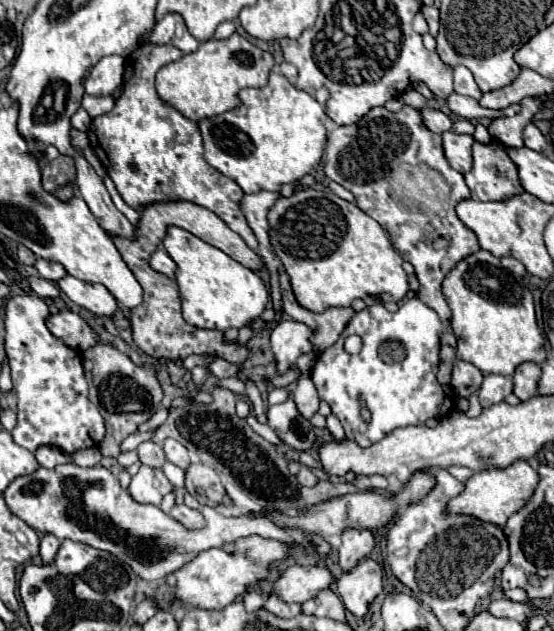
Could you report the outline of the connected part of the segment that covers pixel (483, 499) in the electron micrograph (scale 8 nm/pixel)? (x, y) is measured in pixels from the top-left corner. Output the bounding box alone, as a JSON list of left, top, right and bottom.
[446,459,538,527]

